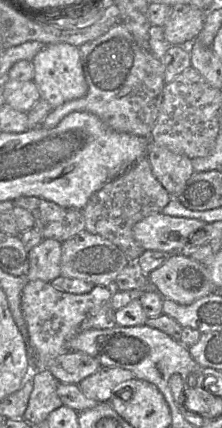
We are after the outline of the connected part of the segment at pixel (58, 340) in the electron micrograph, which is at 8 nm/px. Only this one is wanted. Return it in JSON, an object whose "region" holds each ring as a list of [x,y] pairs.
{"region":[[[27,281],[22,290],[21,309],[27,324],[28,347],[35,357],[34,369],[47,369],[53,359],[68,351],[68,342],[79,333],[114,327],[113,291],[113,287],[95,285],[88,293],[73,294],[54,288],[50,282]]]}

